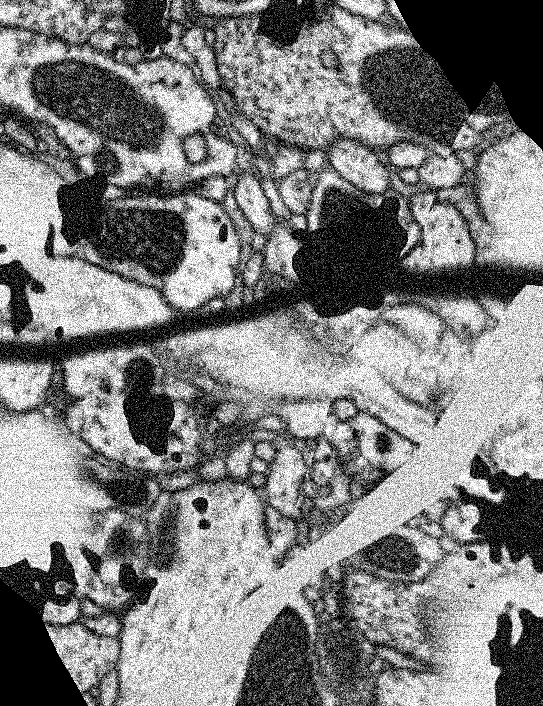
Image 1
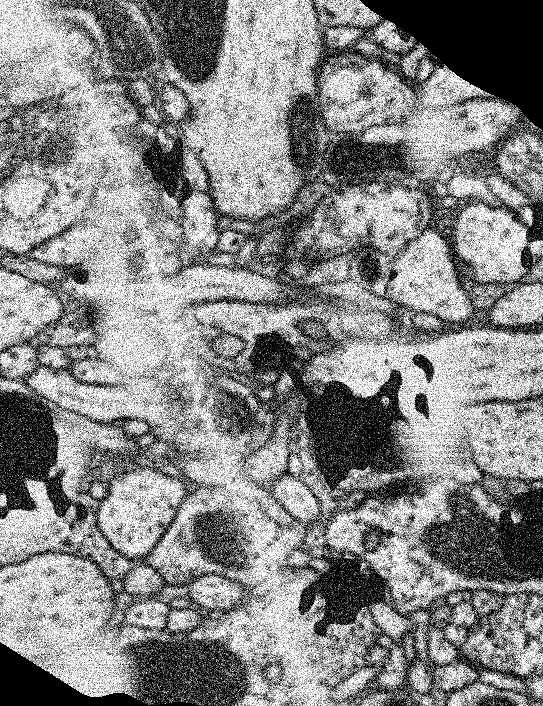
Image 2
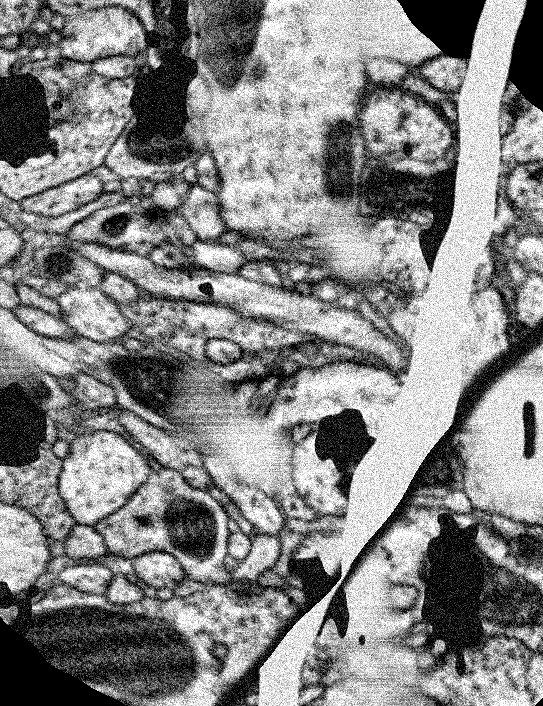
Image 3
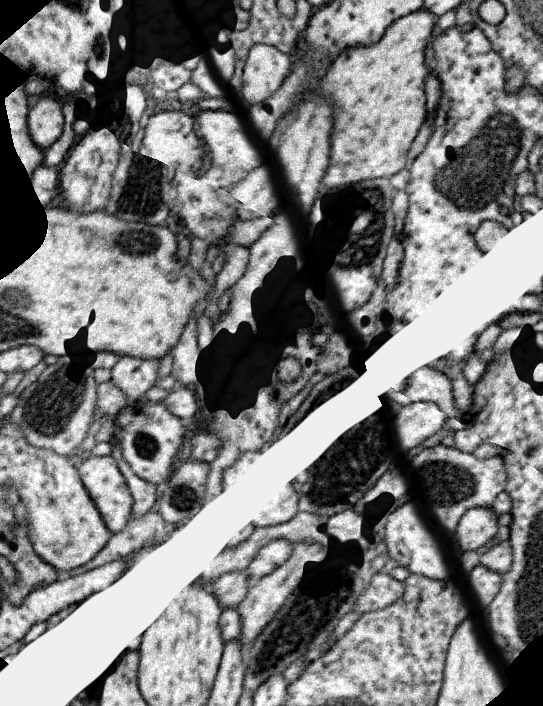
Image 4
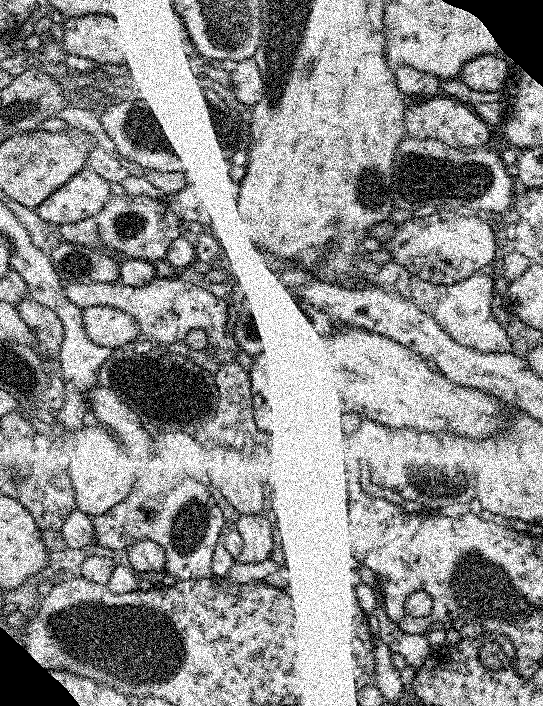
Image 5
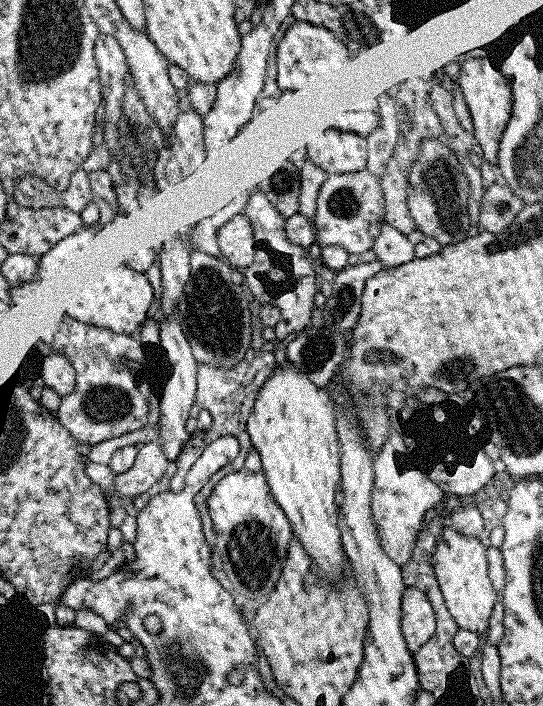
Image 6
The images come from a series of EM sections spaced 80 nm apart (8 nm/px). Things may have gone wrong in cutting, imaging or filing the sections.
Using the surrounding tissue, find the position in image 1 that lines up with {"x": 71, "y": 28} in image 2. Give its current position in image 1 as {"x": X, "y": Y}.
{"x": 391, "y": 700}

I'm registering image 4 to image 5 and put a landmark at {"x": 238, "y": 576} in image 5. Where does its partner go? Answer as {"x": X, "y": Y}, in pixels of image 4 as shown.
{"x": 464, "y": 403}

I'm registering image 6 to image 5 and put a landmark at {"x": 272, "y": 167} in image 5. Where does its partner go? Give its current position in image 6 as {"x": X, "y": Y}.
{"x": 439, "y": 276}

